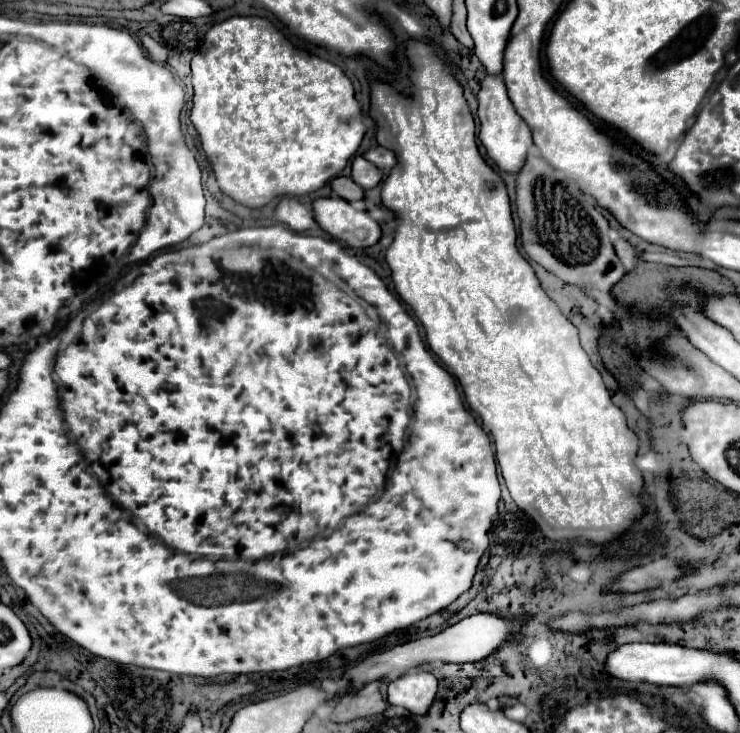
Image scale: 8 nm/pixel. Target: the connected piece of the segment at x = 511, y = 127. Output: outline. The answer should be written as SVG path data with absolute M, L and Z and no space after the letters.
M487 75L481 81L481 91L477 95L479 101L479 121L481 121L481 131L479 131L479 139L481 145L485 147L487 157L505 173L513 173L517 175L519 169L523 169L523 161L527 157L529 147L533 145L531 141L531 131L527 127L527 123L517 115L511 99L507 97L507 89L503 85L501 77L491 77Z

